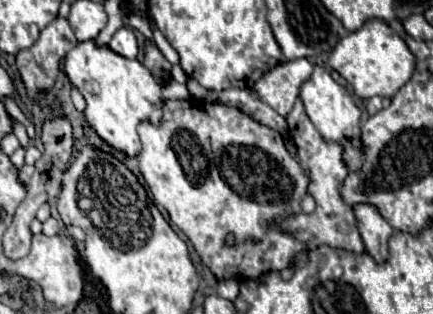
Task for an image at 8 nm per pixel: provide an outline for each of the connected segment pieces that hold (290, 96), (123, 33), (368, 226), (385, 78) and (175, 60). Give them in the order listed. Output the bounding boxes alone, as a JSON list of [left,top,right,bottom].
[[251,59,313,117],[109,27,139,59],[353,203,393,261],[329,19,415,99],[146,9,179,65]]

